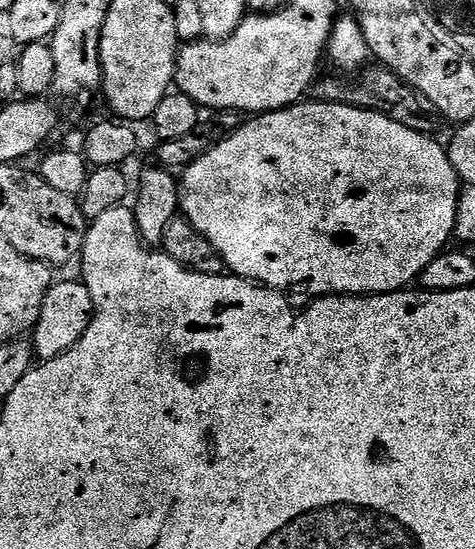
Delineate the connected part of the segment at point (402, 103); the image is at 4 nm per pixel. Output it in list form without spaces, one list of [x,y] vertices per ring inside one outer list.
[[[370,65],[357,76],[355,83],[342,87],[343,76],[341,74],[319,78],[316,83],[317,98],[324,103],[349,103],[356,107],[365,107],[368,111],[378,111],[386,115],[392,121],[400,121],[400,125],[415,127],[417,131],[429,132],[430,127],[440,123],[432,101],[428,97],[419,95],[413,87],[407,85],[396,73],[392,73],[387,67]]]

